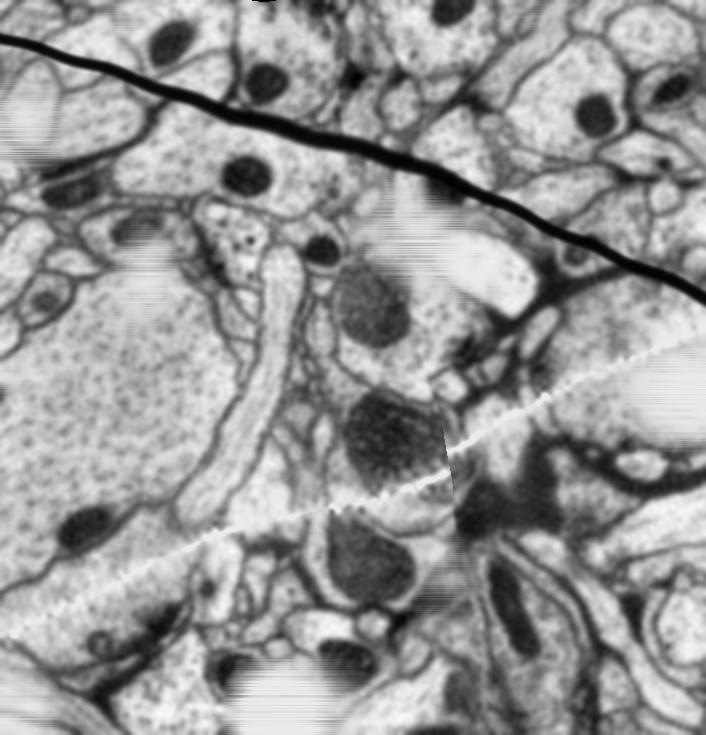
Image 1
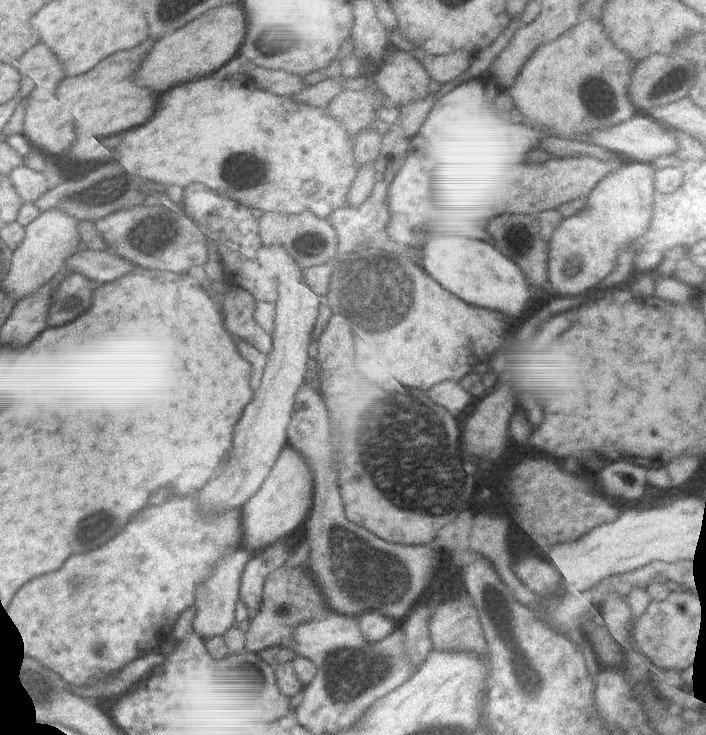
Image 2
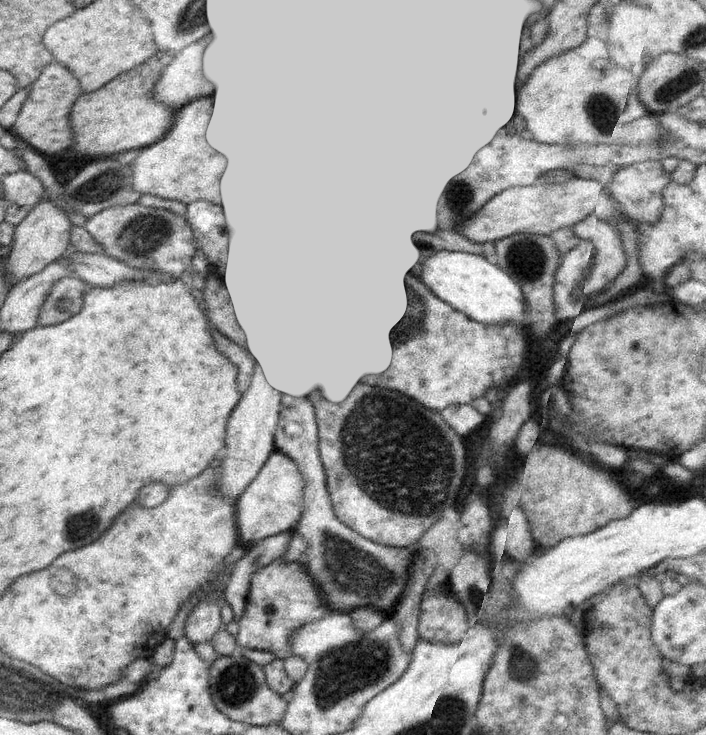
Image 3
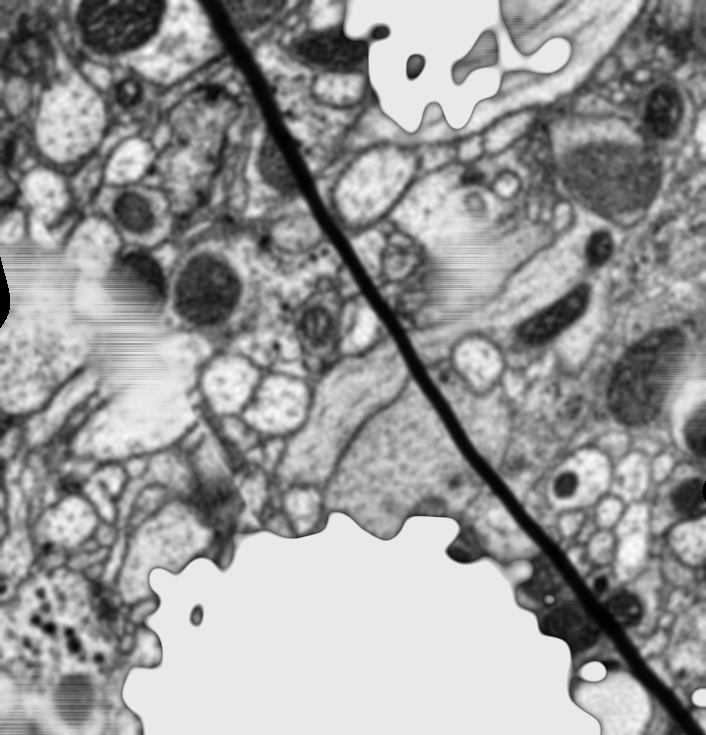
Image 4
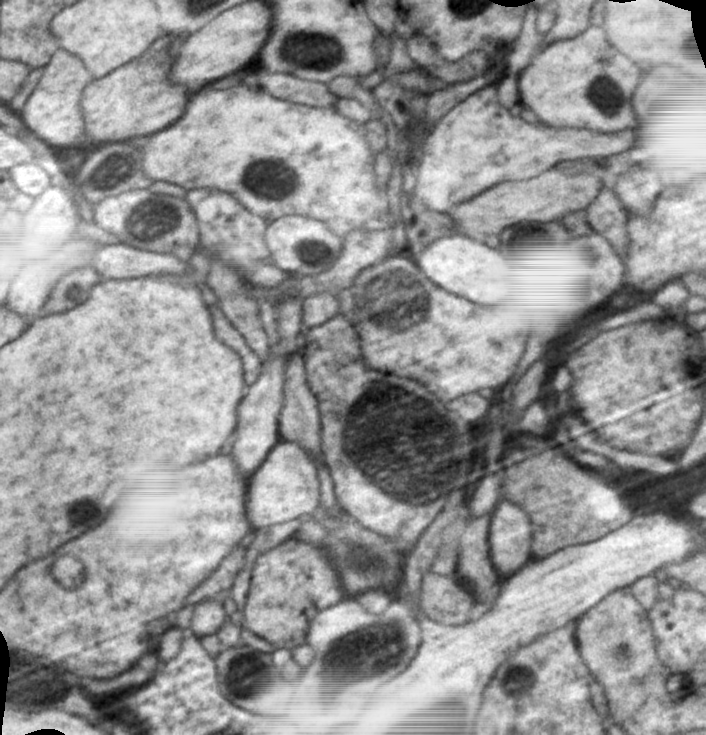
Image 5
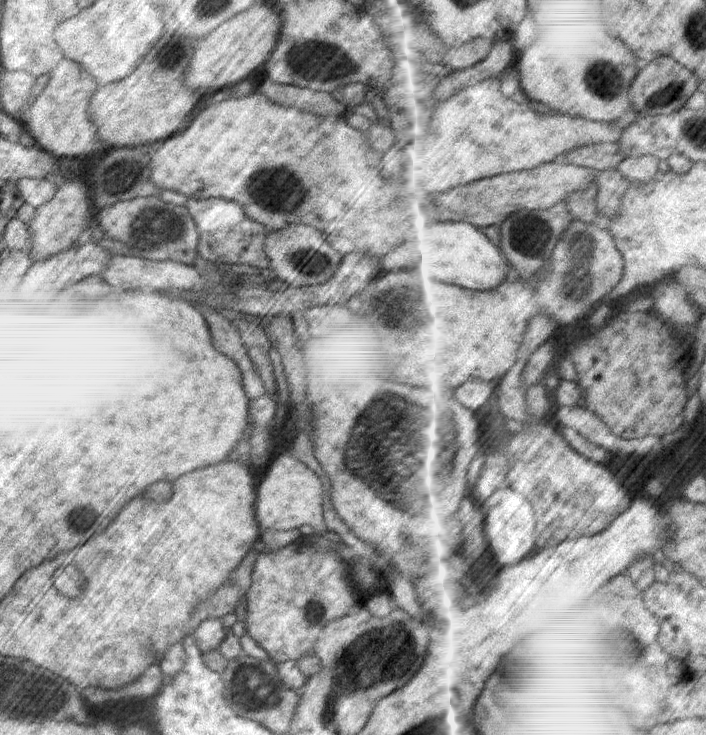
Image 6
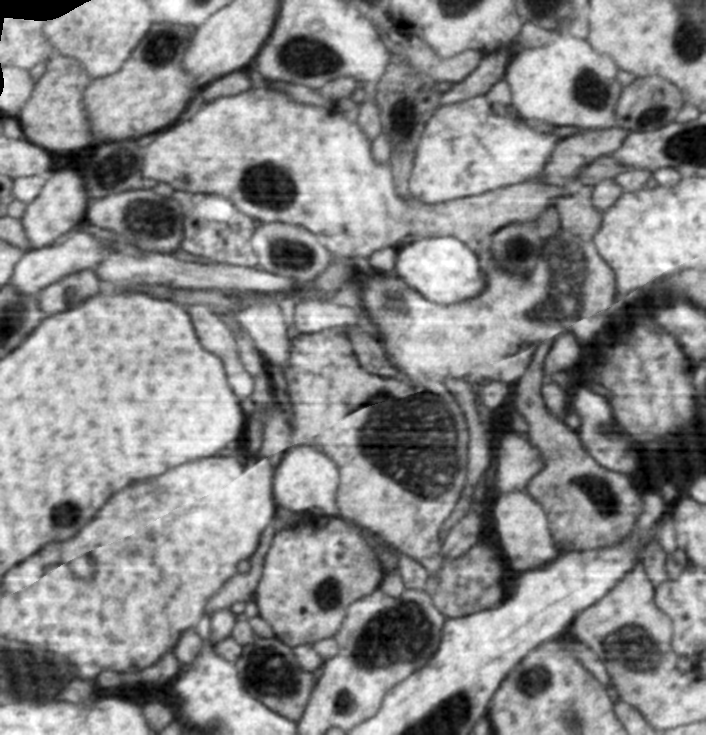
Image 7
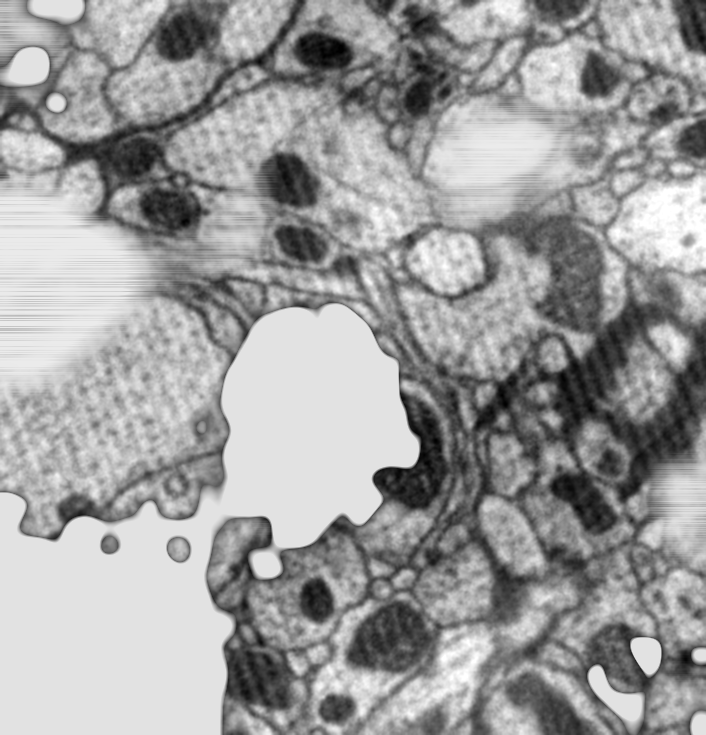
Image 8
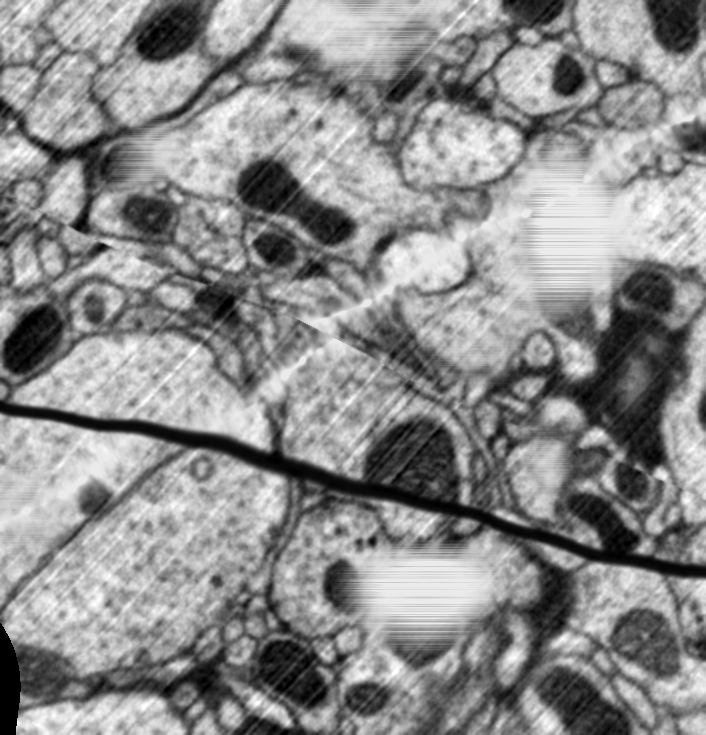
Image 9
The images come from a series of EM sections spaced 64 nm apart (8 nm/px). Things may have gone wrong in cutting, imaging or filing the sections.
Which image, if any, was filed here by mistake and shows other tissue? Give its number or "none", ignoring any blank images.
4

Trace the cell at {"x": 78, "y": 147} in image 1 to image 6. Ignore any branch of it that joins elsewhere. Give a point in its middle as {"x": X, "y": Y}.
{"x": 154, "y": 103}

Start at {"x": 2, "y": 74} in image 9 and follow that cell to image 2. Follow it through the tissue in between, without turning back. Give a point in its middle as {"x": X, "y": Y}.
{"x": 2, "y": 84}

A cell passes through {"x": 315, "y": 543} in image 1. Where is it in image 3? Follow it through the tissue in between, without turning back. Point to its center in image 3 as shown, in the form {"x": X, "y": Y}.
{"x": 355, "y": 573}

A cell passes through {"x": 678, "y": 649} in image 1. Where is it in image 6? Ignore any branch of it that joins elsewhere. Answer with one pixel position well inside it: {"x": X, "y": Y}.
{"x": 692, "y": 621}

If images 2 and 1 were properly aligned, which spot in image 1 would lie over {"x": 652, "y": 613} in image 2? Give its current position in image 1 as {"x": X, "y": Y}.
{"x": 672, "y": 601}

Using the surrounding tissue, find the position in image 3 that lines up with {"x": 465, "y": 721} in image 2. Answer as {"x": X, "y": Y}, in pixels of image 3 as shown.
{"x": 458, "y": 700}

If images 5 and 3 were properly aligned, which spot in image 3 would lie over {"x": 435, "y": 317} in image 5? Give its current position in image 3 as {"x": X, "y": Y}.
{"x": 432, "y": 328}

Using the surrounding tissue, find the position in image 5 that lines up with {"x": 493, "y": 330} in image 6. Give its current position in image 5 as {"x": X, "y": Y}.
{"x": 494, "y": 340}

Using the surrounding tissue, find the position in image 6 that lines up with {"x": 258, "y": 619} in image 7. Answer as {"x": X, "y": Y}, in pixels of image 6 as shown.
{"x": 246, "y": 635}

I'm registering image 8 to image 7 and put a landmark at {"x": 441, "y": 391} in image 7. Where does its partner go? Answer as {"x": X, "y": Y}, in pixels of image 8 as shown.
{"x": 428, "y": 397}

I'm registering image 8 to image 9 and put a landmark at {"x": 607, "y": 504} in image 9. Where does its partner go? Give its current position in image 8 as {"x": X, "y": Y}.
{"x": 588, "y": 486}

